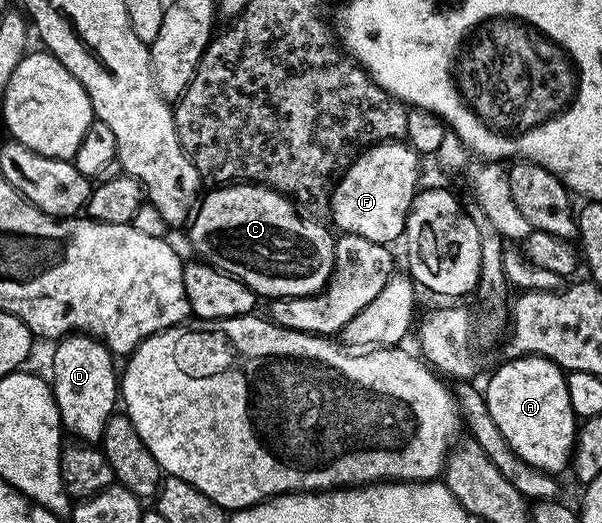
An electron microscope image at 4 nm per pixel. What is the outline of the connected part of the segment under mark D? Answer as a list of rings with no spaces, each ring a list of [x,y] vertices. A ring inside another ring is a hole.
[[[69,334],[55,345],[52,352],[52,376],[50,385],[60,411],[63,431],[71,434],[77,440],[99,442],[104,437],[106,422],[118,408],[118,364],[114,354],[94,336]]]

